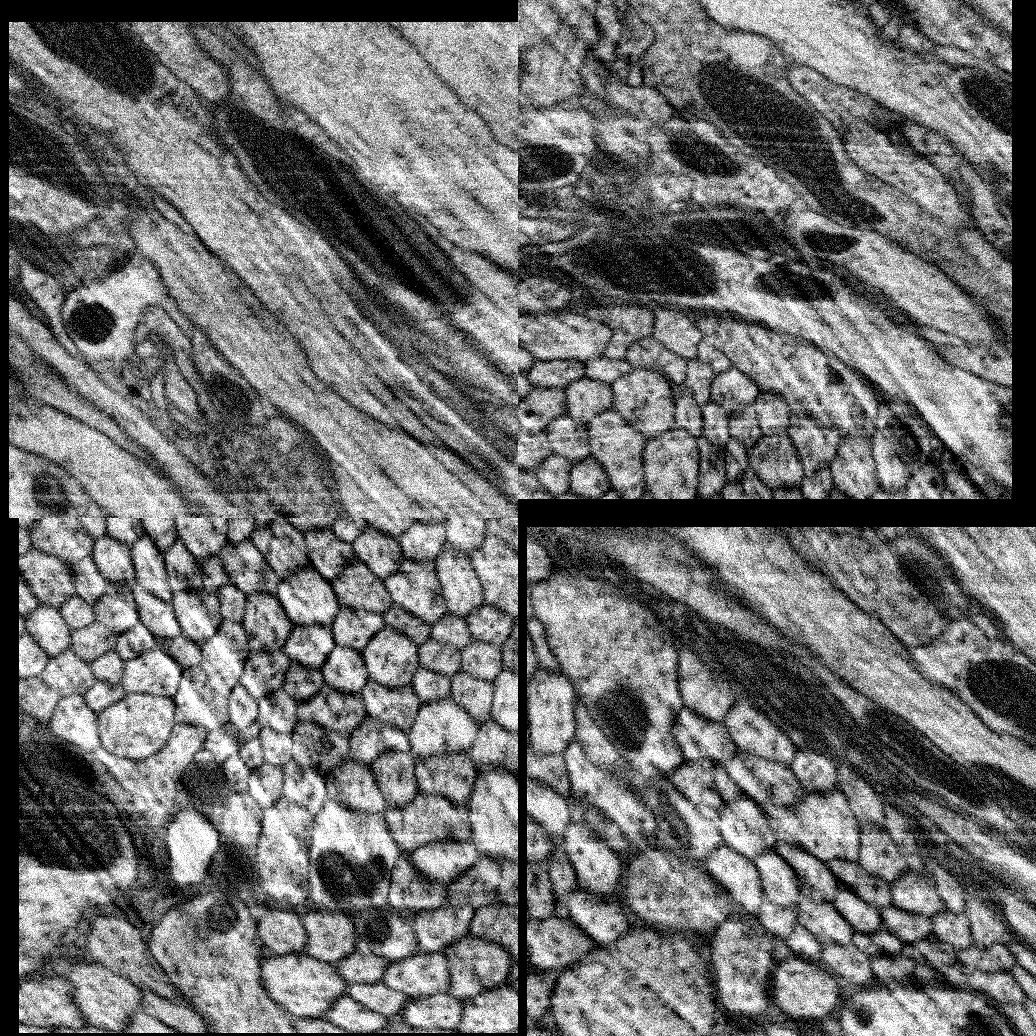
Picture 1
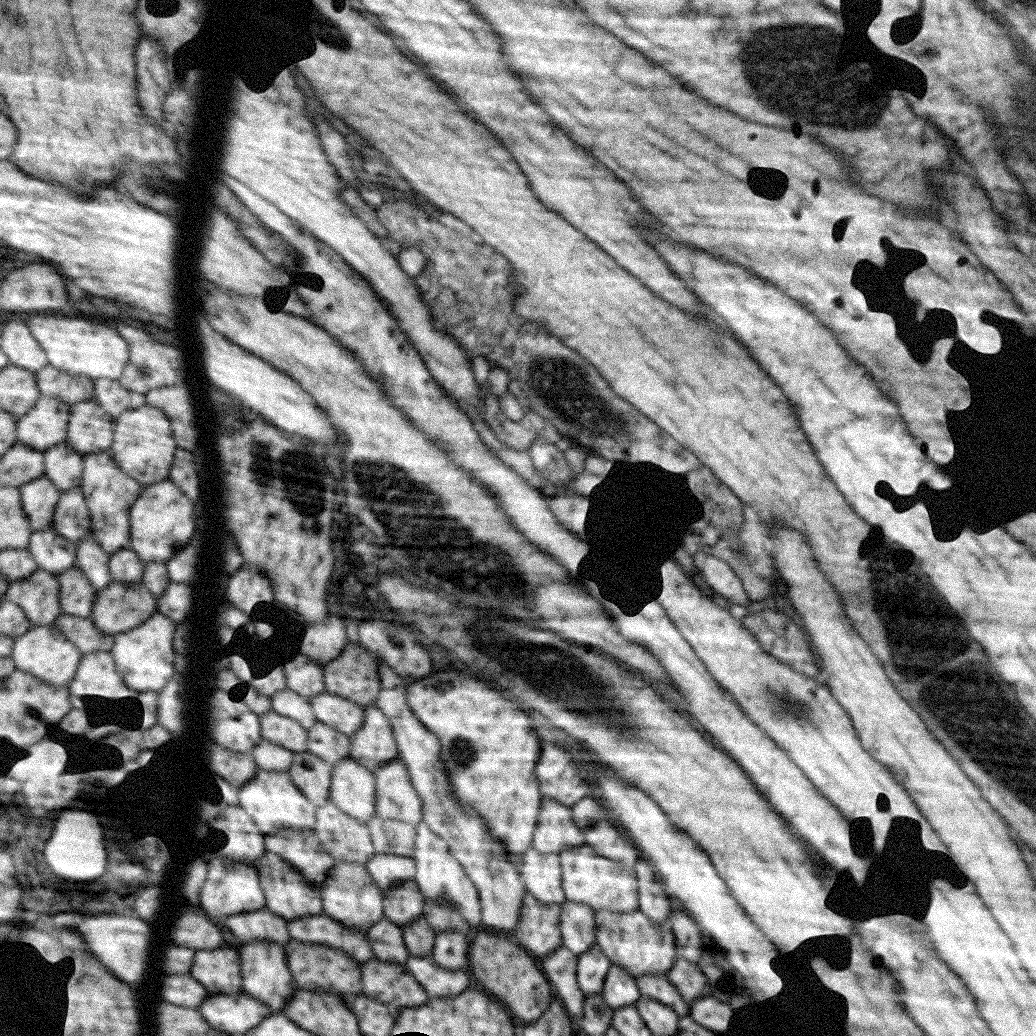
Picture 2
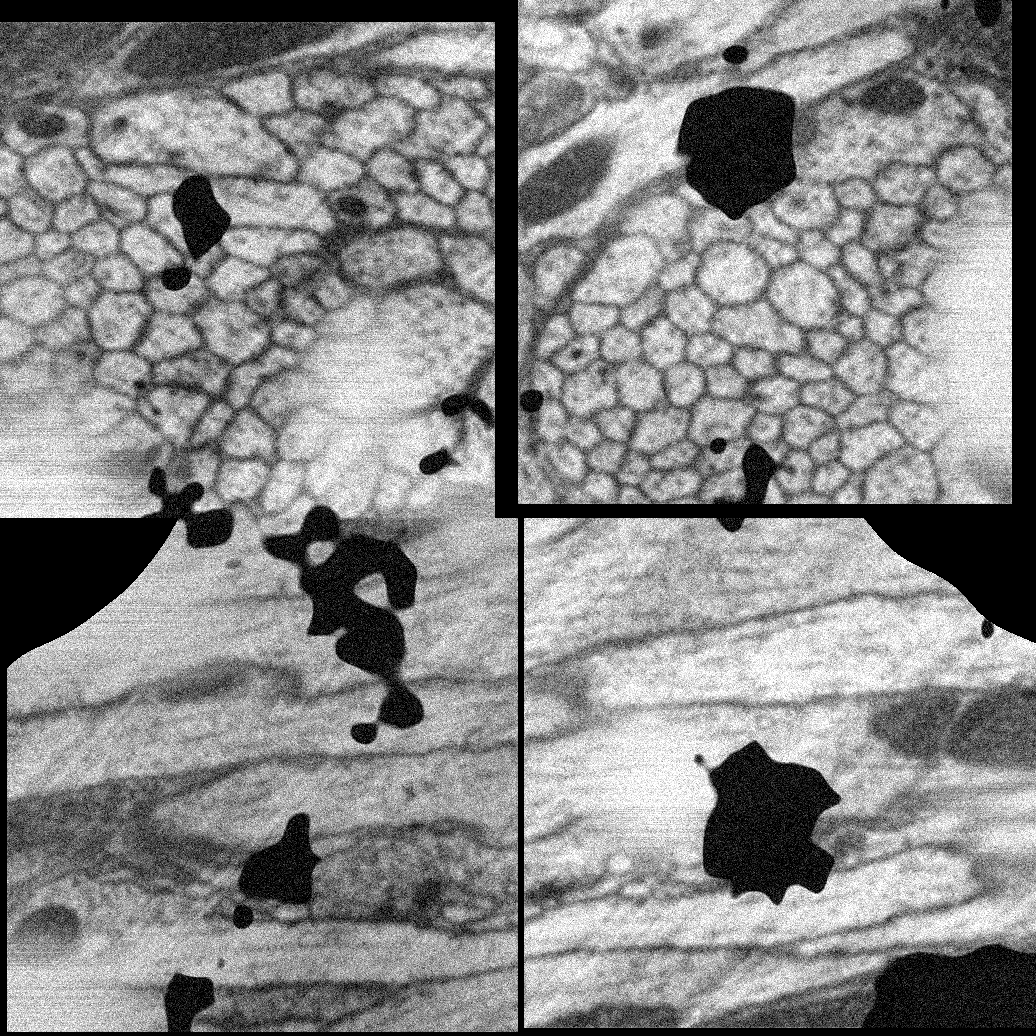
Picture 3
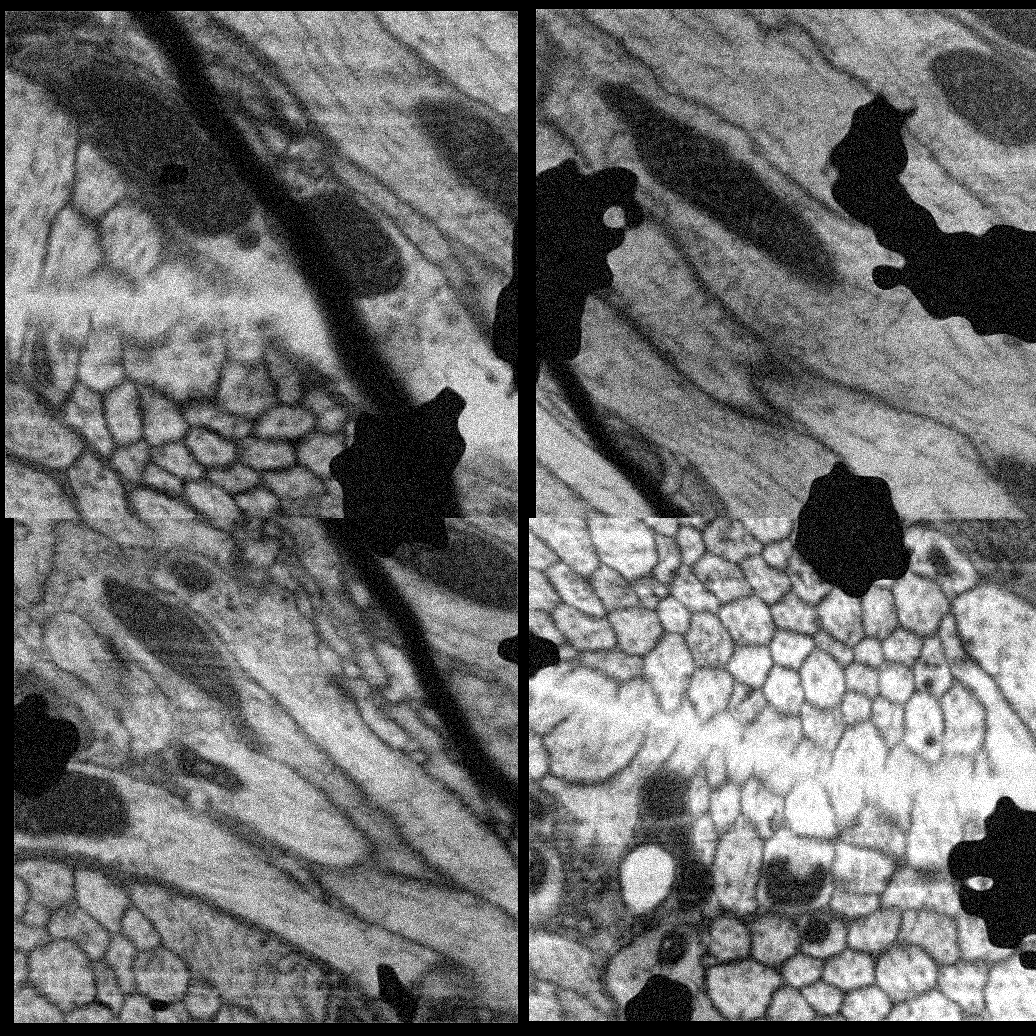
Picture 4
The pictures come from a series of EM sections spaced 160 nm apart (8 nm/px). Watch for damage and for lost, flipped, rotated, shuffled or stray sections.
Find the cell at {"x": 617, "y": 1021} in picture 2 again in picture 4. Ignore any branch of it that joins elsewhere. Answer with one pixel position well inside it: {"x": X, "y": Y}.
{"x": 173, "y": 457}

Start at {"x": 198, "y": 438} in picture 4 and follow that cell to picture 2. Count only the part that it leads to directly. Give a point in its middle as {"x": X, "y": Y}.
{"x": 661, "y": 1021}

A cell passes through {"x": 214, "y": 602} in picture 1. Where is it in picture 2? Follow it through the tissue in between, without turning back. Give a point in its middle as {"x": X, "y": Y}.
{"x": 120, "y": 608}

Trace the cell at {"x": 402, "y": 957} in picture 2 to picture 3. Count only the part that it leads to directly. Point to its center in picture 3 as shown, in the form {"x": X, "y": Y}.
{"x": 297, "y": 336}

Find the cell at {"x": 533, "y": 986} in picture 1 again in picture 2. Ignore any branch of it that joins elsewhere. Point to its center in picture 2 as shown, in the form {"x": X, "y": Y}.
{"x": 378, "y": 1021}

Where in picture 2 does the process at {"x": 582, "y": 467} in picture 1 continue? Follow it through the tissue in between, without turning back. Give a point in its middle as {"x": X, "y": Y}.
{"x": 72, "y": 520}

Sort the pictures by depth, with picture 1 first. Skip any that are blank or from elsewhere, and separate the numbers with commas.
1, 4, 3, 2

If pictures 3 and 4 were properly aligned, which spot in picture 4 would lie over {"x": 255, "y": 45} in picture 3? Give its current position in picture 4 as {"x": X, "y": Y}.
{"x": 138, "y": 153}

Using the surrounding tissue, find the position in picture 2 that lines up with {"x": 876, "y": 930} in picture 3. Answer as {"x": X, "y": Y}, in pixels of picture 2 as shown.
{"x": 746, "y": 711}

